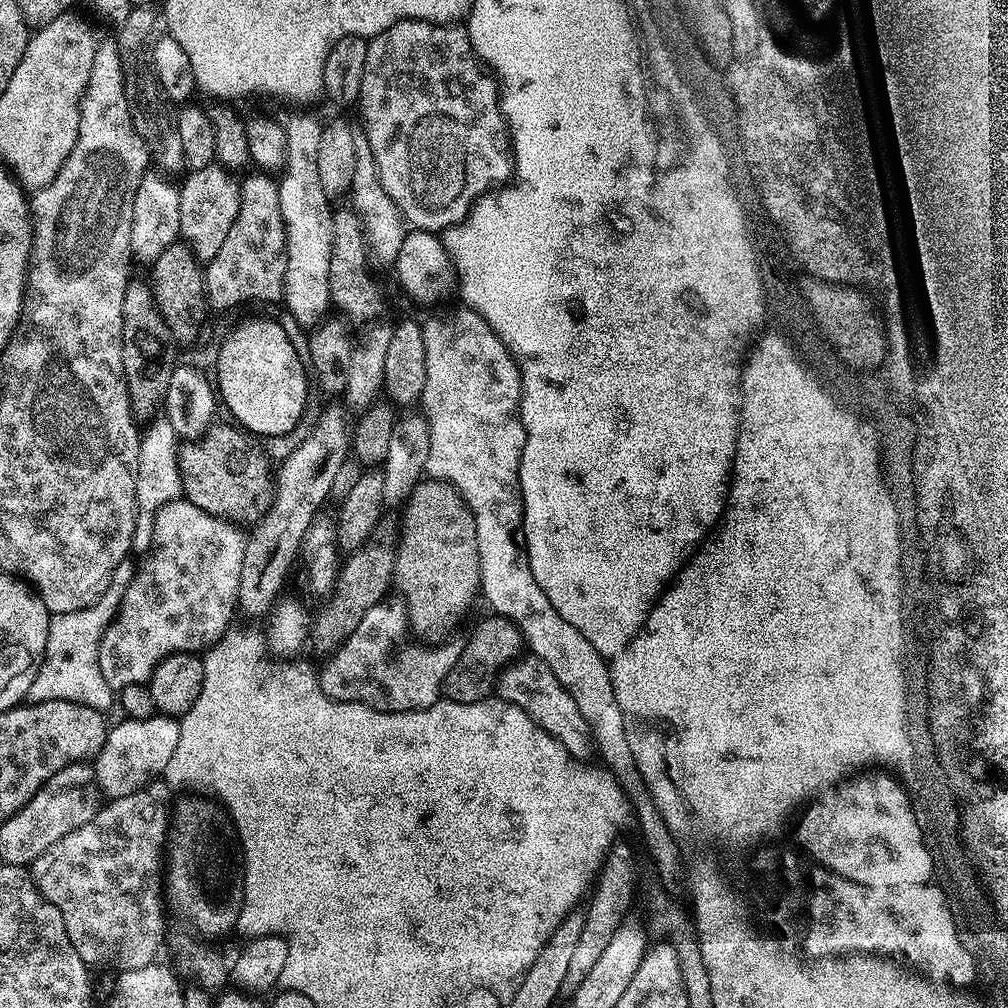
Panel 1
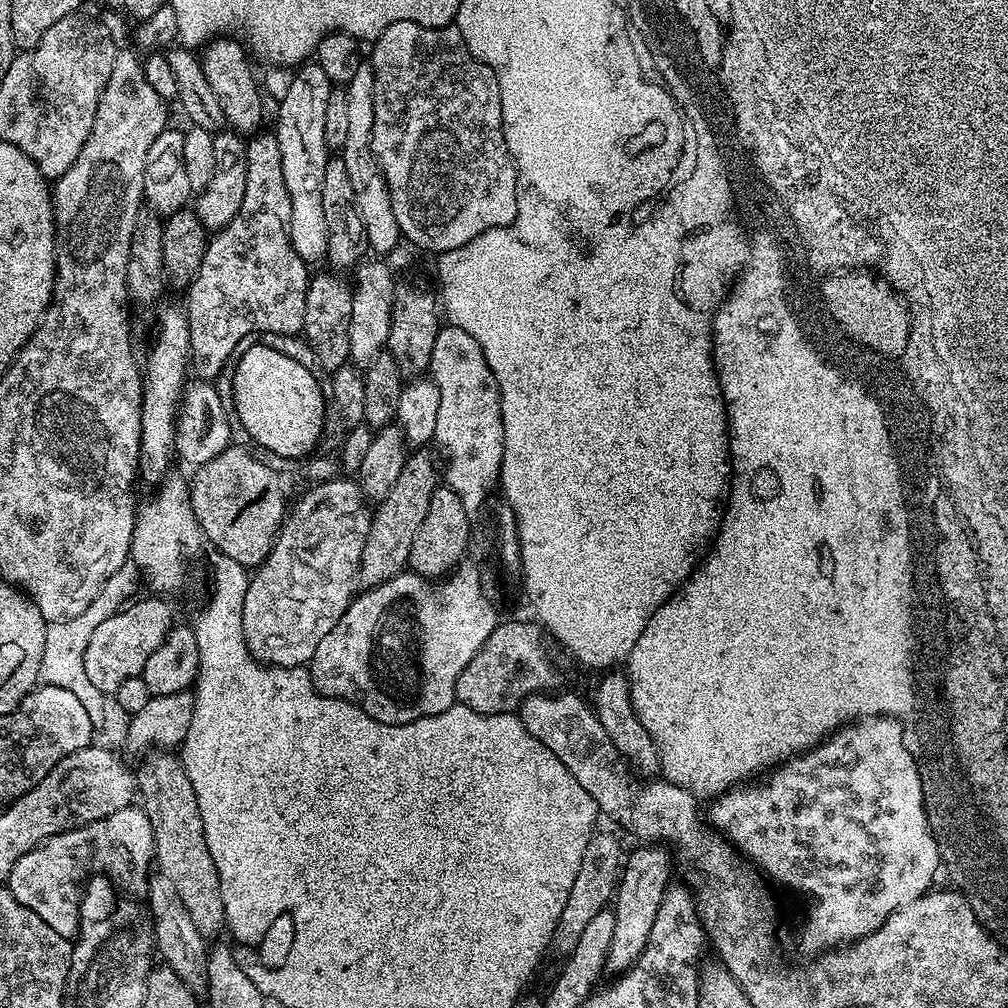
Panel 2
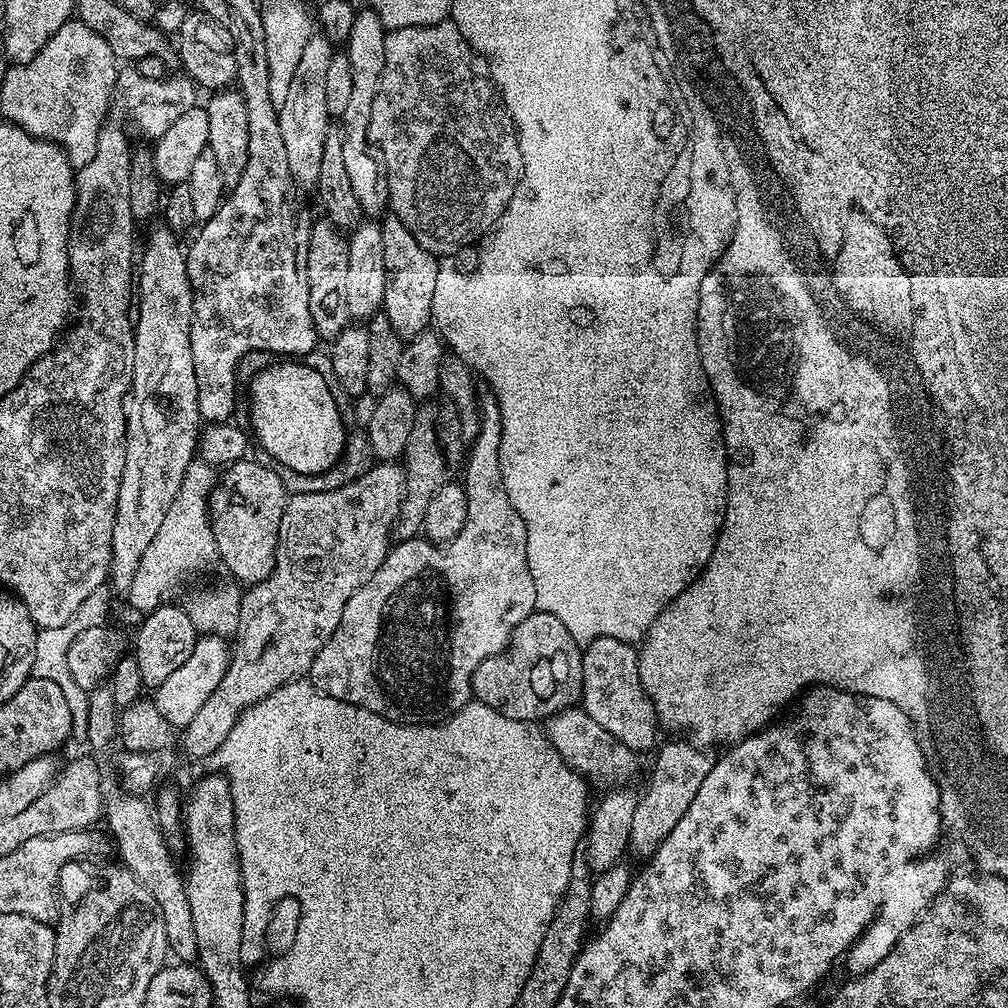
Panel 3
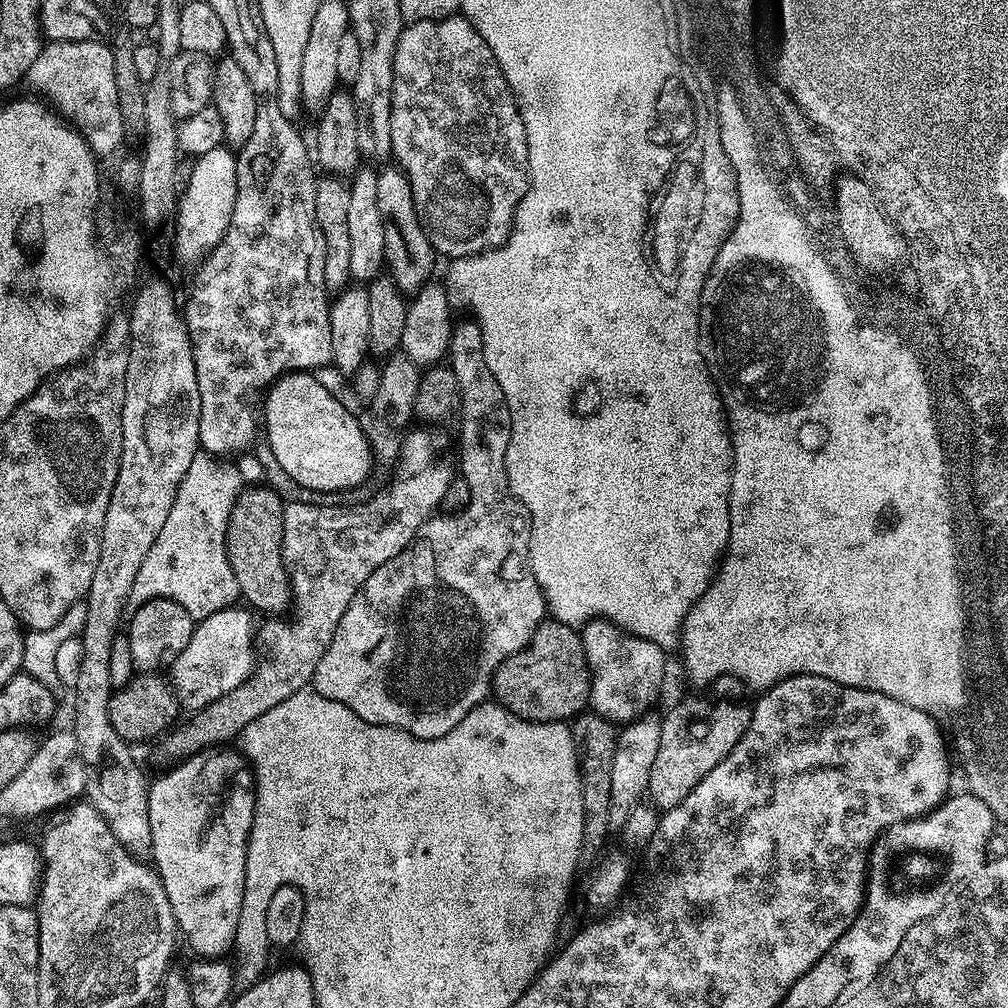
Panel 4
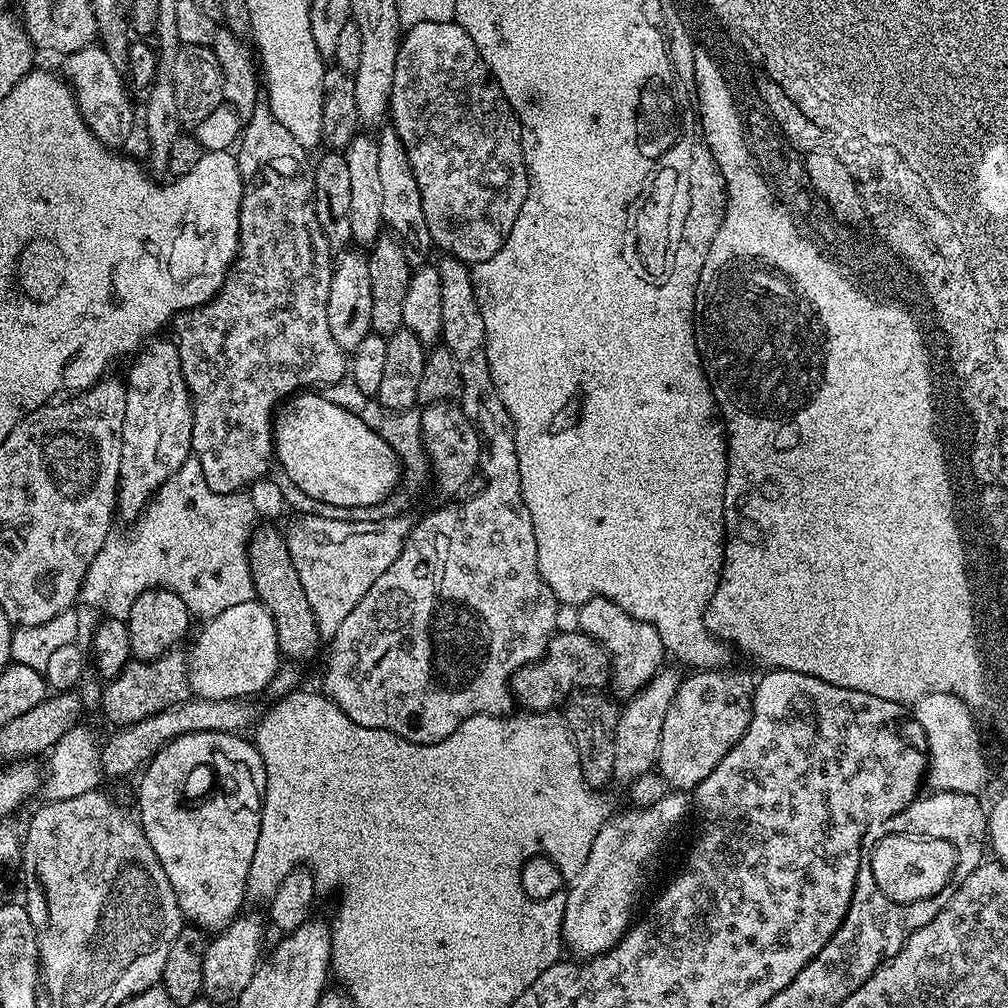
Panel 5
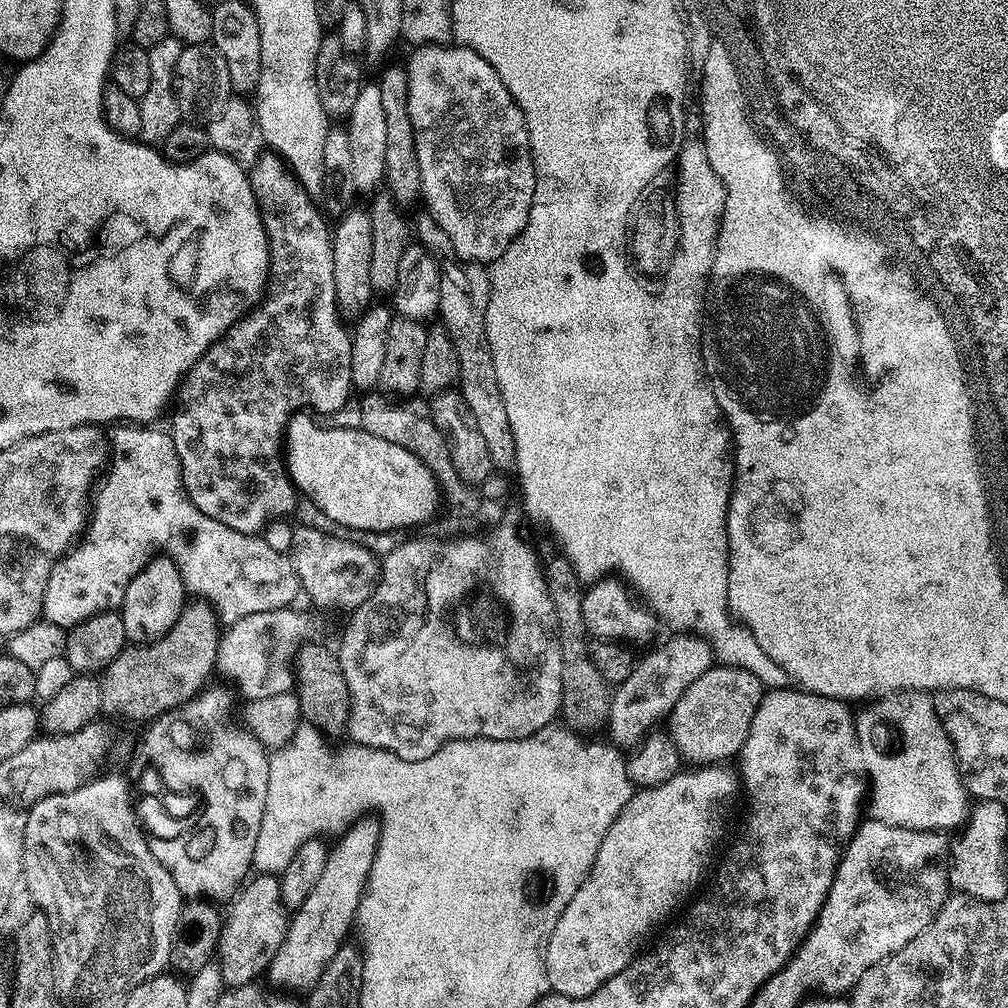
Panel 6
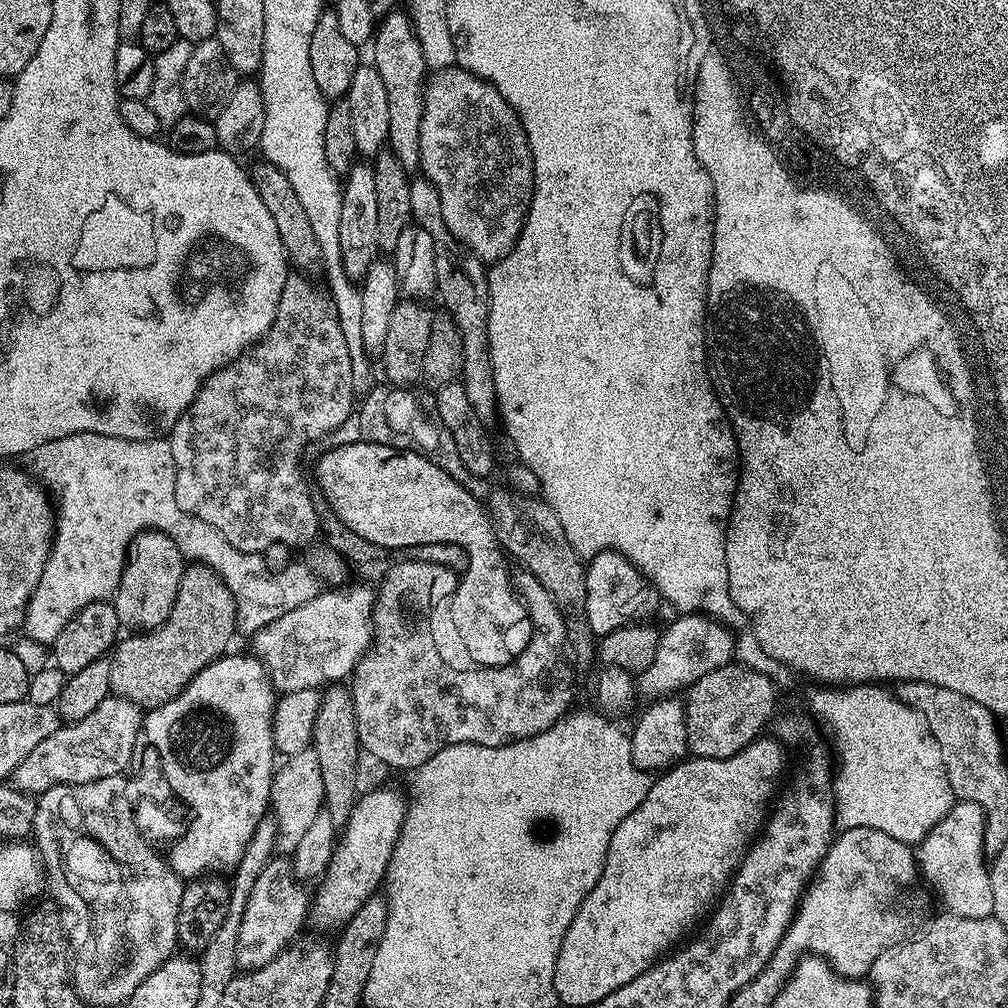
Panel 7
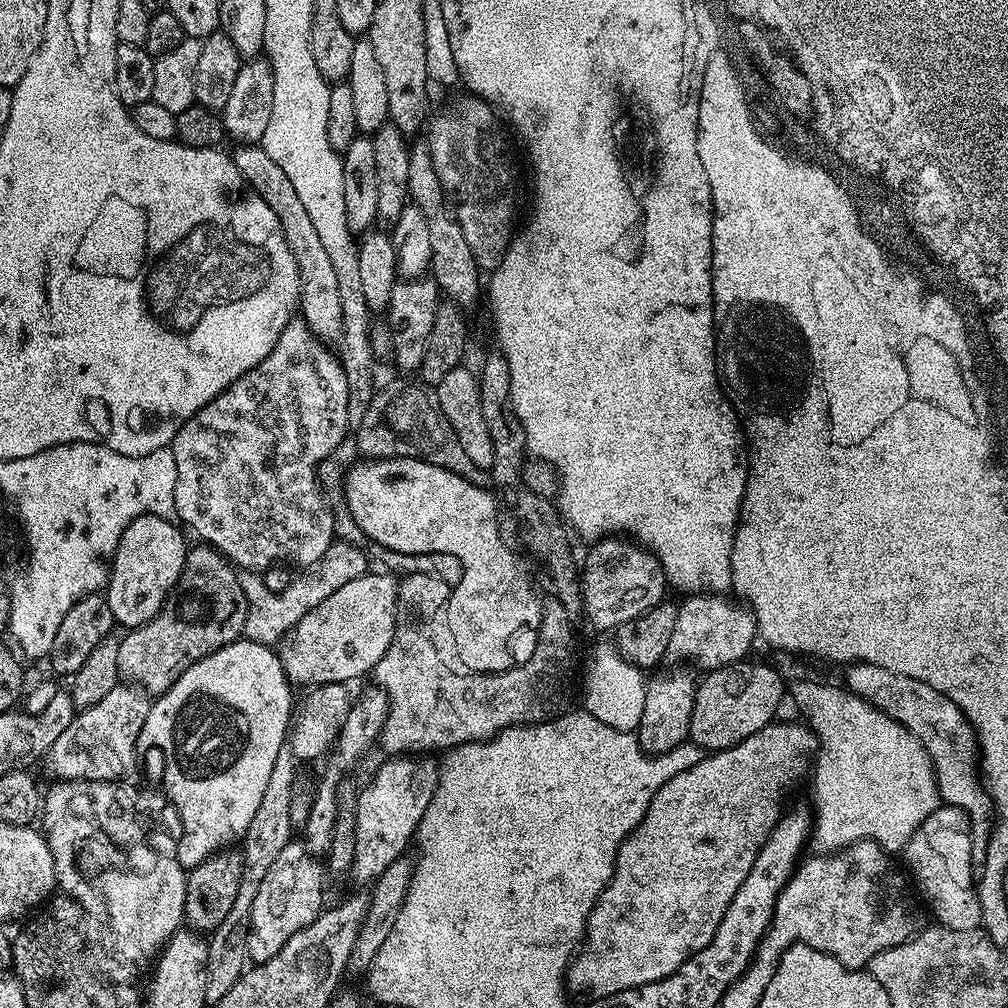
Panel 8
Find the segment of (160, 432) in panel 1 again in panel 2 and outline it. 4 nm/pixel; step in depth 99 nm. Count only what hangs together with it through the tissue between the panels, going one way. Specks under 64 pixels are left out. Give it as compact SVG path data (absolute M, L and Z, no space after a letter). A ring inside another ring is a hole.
M169 471L160 481L156 492L138 508L134 534L132 535L131 563L148 579L156 594L172 594L184 584L184 555L188 548L196 548L205 539L205 534L196 521L196 515L188 493L190 484L176 473Z

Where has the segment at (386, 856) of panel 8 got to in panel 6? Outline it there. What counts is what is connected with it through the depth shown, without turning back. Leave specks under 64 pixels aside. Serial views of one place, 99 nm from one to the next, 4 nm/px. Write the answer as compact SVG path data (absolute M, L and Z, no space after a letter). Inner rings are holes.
M365 818L350 825L329 847L322 878L318 878L314 890L310 890L306 902L291 913L286 938L282 938L282 946L278 946L278 954L274 954L268 967L266 980L273 984L273 989L288 994L296 994L292 992L300 992L303 988L303 992L311 990L334 954L346 944L356 922L356 911L368 881L379 837L379 819Z

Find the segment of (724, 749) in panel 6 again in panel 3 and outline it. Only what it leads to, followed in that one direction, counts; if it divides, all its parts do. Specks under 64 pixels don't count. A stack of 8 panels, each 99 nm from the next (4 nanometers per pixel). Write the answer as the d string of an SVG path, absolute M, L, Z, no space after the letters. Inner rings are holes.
M672 738L669 744L661 743L655 753L656 761L652 764L652 773L648 776L648 785L639 795L634 810L634 822L630 826L630 848L634 853L650 858L658 850L658 846L678 826L678 818L690 810L690 802L694 802L694 794L706 782L706 774L710 774L714 763L711 751L697 746L684 738Z

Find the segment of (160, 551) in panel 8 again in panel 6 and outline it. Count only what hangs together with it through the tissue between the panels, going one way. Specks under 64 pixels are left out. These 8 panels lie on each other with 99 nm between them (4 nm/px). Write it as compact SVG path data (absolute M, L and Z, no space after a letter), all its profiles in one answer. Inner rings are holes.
M163 554L157 555L155 558L149 560L148 565L132 579L130 586L126 586L124 601L120 603L118 609L122 618L122 626L126 626L126 634L128 635L129 641L132 644L152 644L158 638L162 638L168 633L170 626L174 626L174 622L178 622L185 603L186 589L176 563L170 557Z

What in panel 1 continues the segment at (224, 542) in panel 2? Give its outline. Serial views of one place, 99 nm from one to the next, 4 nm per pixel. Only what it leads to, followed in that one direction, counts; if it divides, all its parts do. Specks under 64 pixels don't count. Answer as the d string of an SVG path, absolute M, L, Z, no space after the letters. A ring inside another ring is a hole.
M214 426L198 446L180 448L182 496L198 506L198 510L204 510L206 514L232 526L255 526L272 505L274 472L267 455L257 445L257 449L252 445L253 437L239 427L231 427Z

